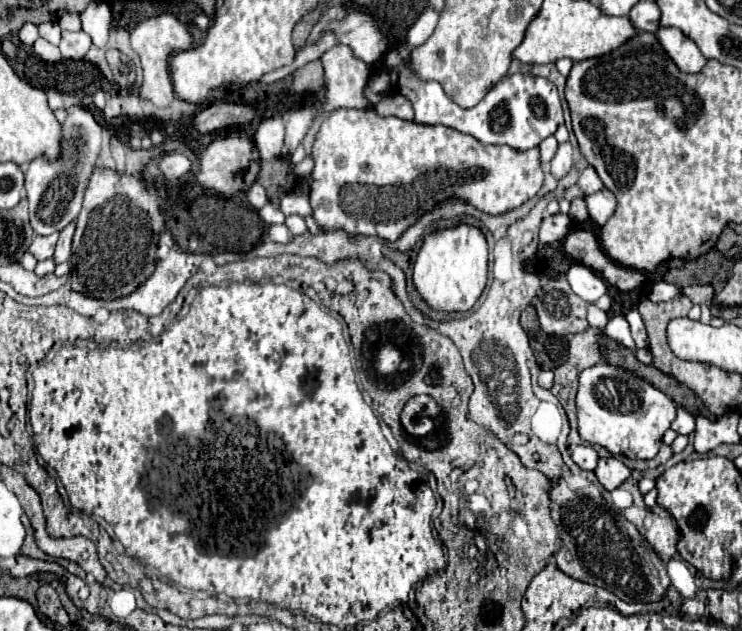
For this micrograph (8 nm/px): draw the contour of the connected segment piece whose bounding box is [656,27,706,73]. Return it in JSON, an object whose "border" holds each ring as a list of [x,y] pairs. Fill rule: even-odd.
{"border":[[[662,27],[656,37],[668,57],[678,65],[678,69],[682,69],[682,73],[698,73],[706,65],[706,57],[700,53],[698,45],[680,29]]]}

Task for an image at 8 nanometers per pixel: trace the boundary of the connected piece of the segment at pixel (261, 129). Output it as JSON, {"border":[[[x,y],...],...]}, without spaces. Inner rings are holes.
{"border":[[[272,119],[264,121],[258,125],[256,129],[256,147],[260,151],[260,159],[270,161],[280,157],[280,149],[282,149],[282,141],[284,141],[284,123],[274,123]]]}

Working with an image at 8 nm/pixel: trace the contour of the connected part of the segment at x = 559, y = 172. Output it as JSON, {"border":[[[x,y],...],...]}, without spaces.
{"border":[[[562,143],[554,155],[554,159],[550,161],[550,173],[556,179],[562,179],[570,169],[572,169],[574,161],[572,161],[572,147],[570,143]]]}

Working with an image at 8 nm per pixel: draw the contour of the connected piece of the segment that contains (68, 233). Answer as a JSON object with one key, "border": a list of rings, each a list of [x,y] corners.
{"border":[[[72,221],[66,229],[60,231],[60,239],[56,245],[56,253],[54,253],[54,261],[56,263],[64,263],[70,259],[72,255],[72,237],[74,237],[74,229],[76,229],[76,221]]]}

